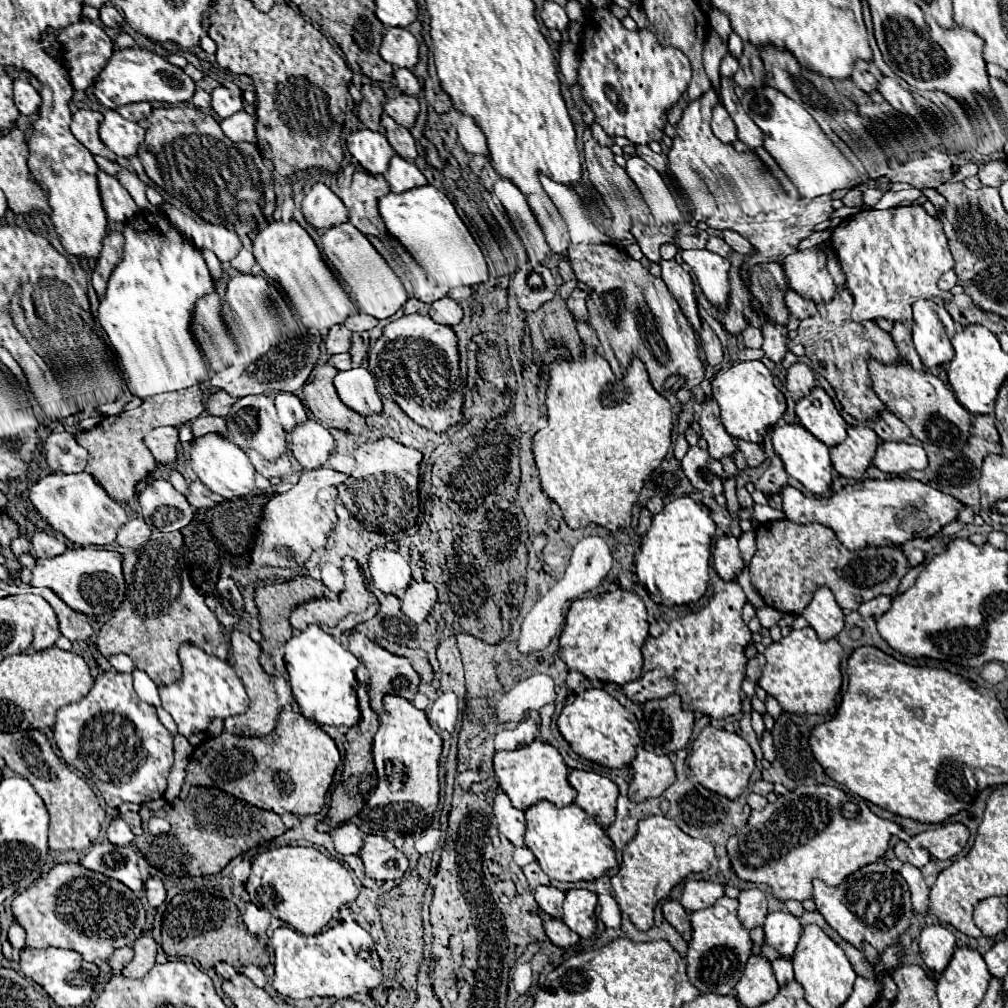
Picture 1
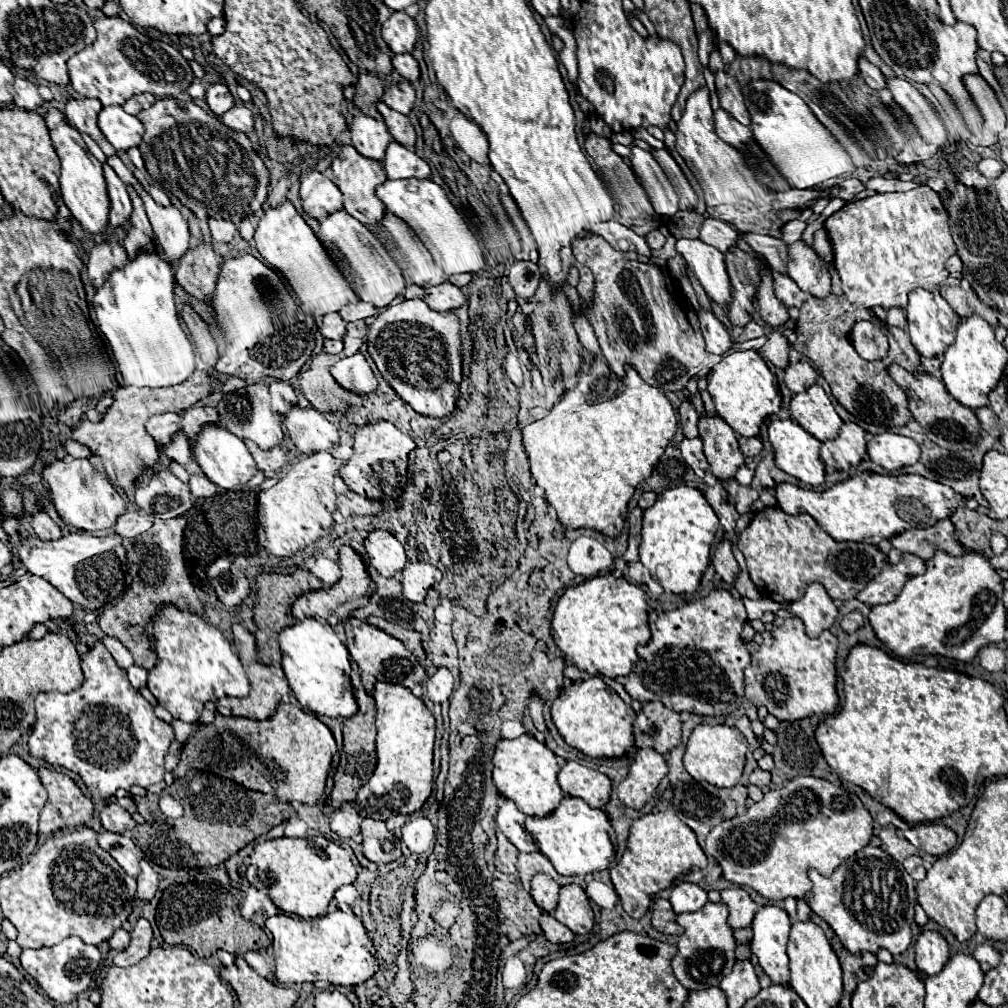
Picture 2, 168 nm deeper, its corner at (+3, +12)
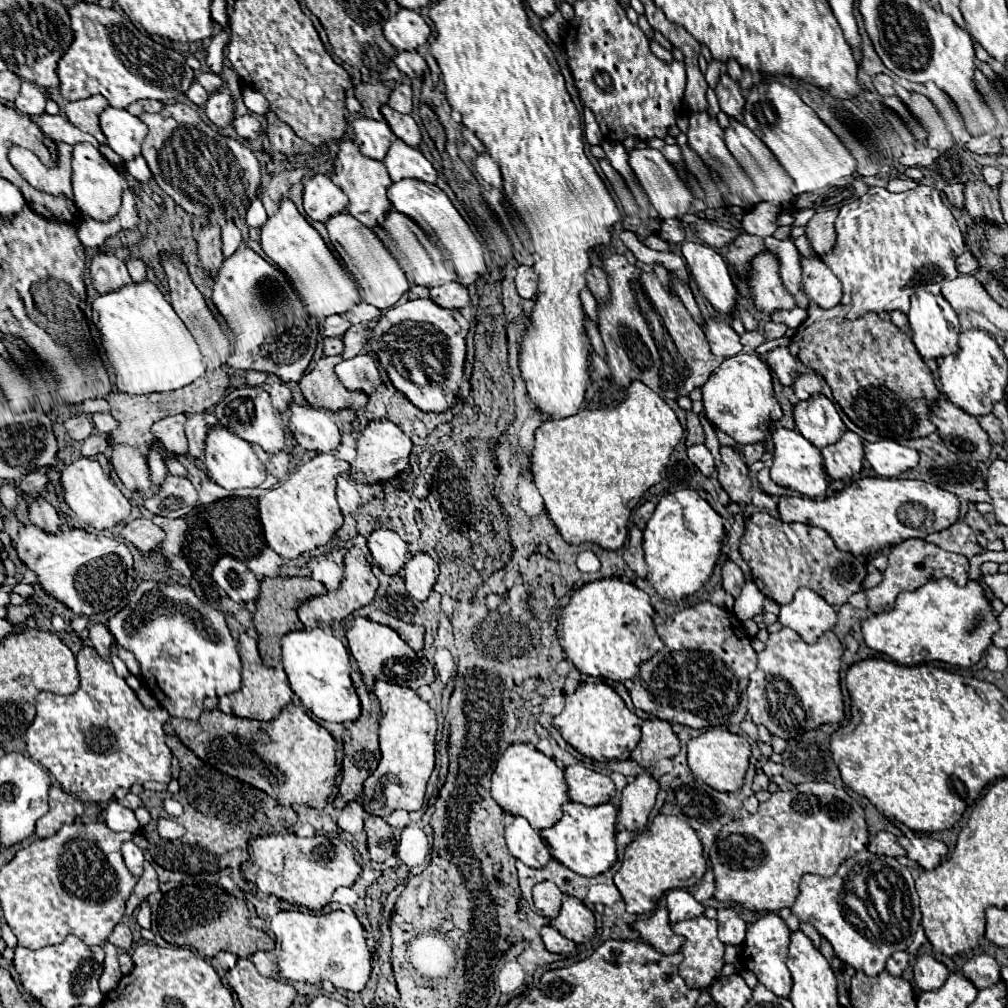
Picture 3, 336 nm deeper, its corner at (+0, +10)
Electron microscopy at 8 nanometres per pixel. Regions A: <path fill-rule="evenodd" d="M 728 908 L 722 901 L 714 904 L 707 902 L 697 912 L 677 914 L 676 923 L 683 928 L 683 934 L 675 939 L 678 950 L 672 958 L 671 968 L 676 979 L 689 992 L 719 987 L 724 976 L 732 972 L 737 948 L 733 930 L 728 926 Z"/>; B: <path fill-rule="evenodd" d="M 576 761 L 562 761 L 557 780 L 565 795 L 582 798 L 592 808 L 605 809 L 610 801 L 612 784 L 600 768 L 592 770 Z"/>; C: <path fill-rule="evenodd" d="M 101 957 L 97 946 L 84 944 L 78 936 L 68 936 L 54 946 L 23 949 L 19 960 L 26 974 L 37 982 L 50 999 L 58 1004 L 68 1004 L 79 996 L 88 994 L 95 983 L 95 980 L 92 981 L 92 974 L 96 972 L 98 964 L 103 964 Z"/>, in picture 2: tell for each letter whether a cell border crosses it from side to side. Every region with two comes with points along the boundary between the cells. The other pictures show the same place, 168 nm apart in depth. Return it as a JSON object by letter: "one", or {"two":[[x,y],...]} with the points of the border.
{"A":"one","B":"one","C":"one"}

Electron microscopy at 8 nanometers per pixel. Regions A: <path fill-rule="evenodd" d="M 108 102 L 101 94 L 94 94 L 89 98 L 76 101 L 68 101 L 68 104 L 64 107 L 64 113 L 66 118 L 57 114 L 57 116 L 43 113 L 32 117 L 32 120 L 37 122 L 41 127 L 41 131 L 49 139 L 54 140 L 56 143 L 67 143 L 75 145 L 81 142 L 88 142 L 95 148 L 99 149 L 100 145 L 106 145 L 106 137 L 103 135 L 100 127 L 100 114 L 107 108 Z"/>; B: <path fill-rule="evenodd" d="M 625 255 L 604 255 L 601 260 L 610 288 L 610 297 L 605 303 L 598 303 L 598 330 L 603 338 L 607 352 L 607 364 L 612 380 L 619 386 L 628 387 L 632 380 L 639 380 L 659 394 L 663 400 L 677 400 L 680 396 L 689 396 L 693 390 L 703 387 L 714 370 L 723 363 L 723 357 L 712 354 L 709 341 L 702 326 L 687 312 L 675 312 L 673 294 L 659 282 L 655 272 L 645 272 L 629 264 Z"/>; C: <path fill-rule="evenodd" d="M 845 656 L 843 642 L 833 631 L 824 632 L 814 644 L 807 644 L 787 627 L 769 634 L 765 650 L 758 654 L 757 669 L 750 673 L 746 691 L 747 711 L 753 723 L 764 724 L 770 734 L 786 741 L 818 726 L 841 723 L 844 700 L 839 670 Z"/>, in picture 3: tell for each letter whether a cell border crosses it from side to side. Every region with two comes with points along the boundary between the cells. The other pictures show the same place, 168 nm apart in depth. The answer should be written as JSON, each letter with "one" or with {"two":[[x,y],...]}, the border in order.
{"A":{"two":[[66,118],[83,131],[90,133],[100,144]]},"B":"one","C":"one"}

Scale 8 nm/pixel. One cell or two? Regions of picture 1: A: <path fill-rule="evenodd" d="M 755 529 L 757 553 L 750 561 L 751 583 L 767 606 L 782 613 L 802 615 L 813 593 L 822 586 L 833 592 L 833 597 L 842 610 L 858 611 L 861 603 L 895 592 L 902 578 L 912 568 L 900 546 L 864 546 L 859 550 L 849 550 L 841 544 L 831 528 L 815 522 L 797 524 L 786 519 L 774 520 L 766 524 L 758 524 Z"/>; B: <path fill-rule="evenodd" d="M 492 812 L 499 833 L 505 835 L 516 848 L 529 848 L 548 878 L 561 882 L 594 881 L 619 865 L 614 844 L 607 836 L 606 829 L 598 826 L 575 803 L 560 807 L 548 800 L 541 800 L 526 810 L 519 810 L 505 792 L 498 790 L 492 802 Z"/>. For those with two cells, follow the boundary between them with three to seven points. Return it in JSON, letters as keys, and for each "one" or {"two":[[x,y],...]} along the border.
{"A":"one","B":{"two":[[524,810],[525,823],[522,837],[525,846]]}}

